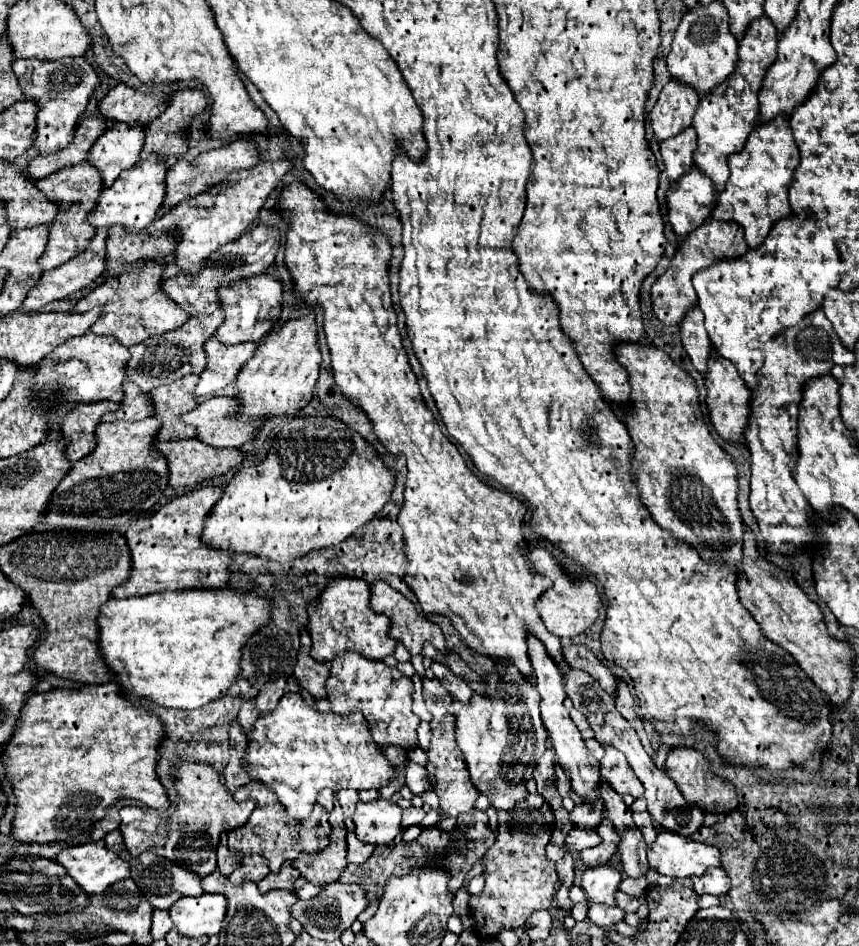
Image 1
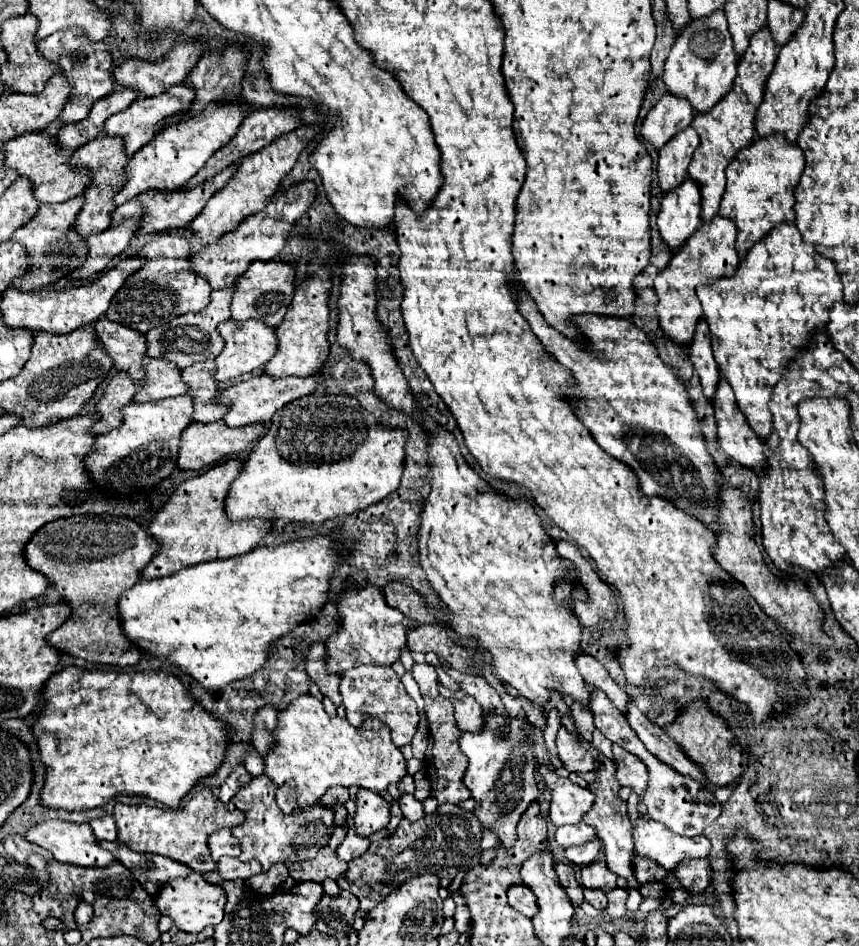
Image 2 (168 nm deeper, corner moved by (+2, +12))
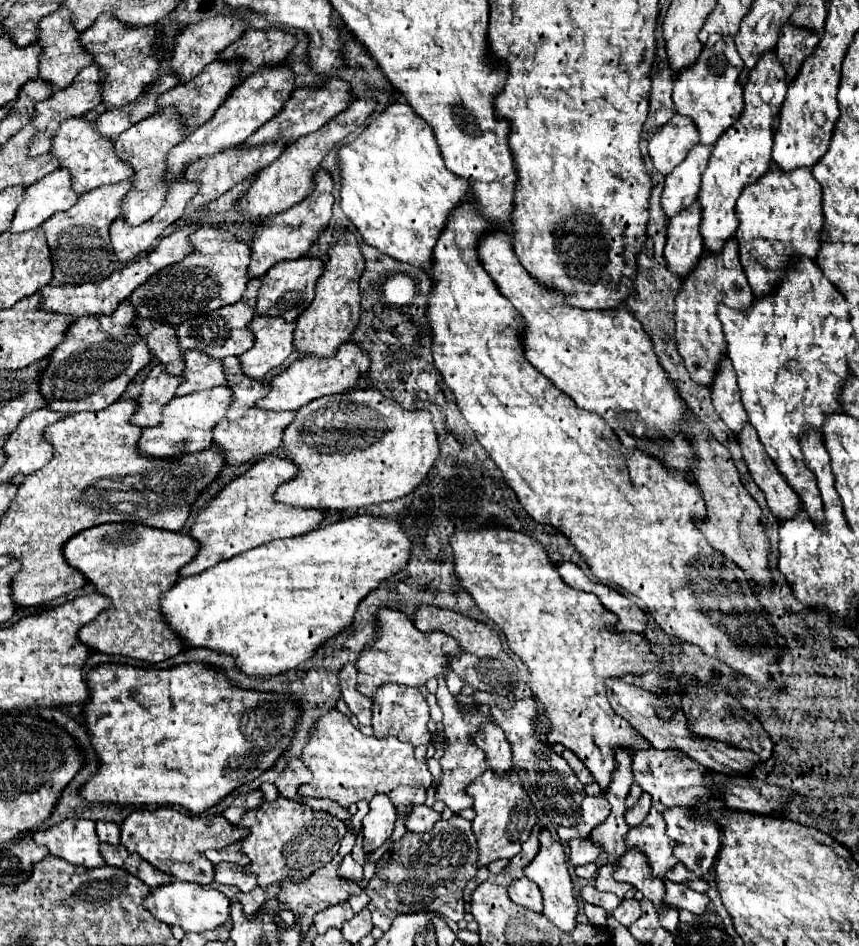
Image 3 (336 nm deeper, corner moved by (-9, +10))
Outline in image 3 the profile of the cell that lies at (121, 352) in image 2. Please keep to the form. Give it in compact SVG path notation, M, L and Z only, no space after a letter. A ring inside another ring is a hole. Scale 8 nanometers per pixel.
M138 319L136 327L140 335L146 339L148 347L152 347L154 359L164 363L164 367L168 367L172 375L182 375L184 355L182 355L182 349L178 347L176 329L170 327L168 323L154 321L154 319Z

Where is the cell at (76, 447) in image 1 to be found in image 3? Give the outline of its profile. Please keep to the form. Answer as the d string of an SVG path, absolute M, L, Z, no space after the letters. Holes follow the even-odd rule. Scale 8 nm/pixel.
M158 363L142 383L142 395L136 397L138 409L132 415L132 423L138 427L154 427L162 421L162 407L174 399L176 387L182 383L182 377L166 373L164 365Z

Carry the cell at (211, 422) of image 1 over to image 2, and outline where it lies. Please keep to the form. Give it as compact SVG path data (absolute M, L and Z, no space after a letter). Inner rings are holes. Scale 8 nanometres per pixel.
M255 375L247 381L241 381L233 387L221 389L217 395L217 403L227 407L227 413L223 417L223 423L227 427L243 427L249 423L269 423L275 411L285 407L289 401L305 397L317 389L317 383L313 377L309 379L299 379L299 377L289 377L285 381L273 381L267 375Z

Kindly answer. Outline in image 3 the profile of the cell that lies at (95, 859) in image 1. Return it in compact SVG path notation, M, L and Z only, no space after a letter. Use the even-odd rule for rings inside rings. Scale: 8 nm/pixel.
M66 819L44 831L36 831L32 839L38 845L48 847L56 857L66 859L80 867L102 867L104 859L98 851L100 841L94 829L94 821L86 819Z

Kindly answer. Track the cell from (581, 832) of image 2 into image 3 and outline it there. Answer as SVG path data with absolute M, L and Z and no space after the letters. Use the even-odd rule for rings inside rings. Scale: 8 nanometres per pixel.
M586 837L586 839L572 839L568 845L570 845L570 863L574 867L596 861L596 857L602 851L598 845L594 845L590 841L590 837Z

